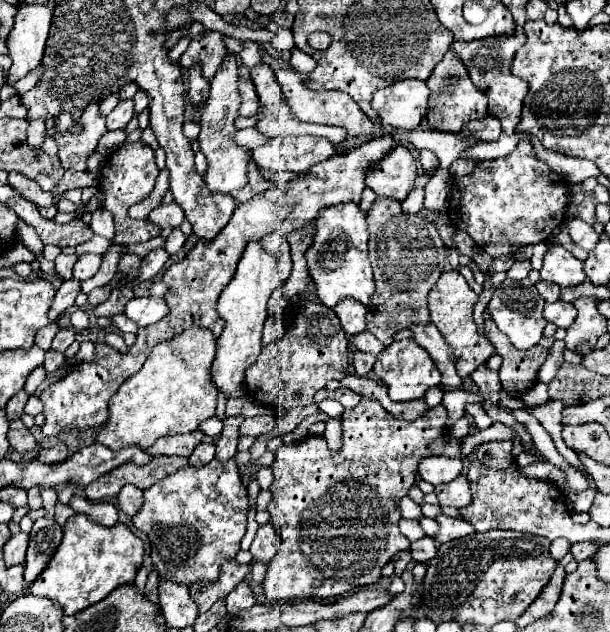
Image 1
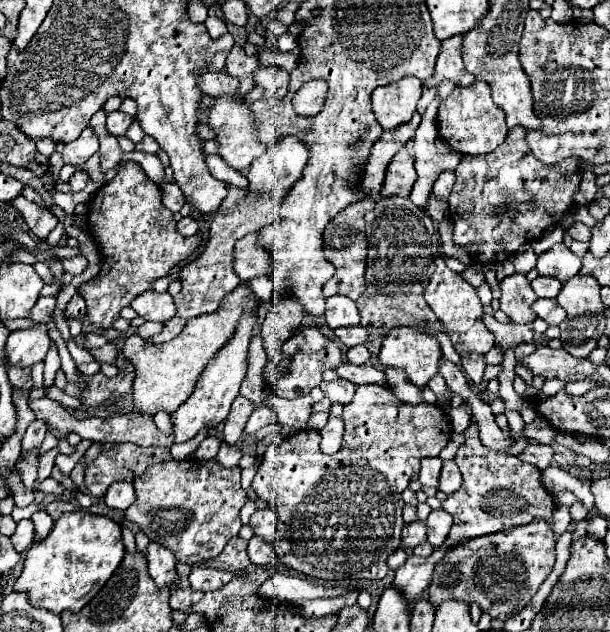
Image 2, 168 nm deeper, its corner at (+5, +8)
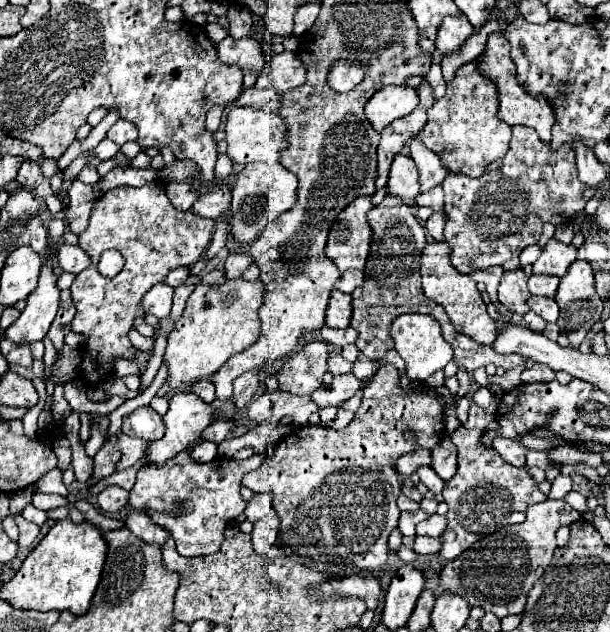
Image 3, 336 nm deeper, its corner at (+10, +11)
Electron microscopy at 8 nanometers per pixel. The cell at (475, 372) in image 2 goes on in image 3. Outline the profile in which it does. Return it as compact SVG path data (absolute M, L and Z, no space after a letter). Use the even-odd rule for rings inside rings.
M388 196L388 200L384 200L380 206L374 206L366 214L366 218L372 228L372 244L370 244L370 254L366 262L364 284L356 288L352 294L354 312L350 320L350 326L358 332L356 346L366 358L382 360L386 352L392 348L390 322L394 320L394 316L400 316L406 312L420 312L420 314L428 314L434 320L438 320L444 340L454 350L454 360L468 372L474 372L476 368L486 366L490 362L494 362L496 366L504 370L516 368L526 362L526 358L520 354L496 354L492 346L480 346L480 344L474 344L474 340L470 340L468 336L458 336L450 320L446 320L444 308L438 304L430 306L430 300L426 300L422 292L422 282L420 282L422 280L420 278L420 264L422 264L420 256L426 246L426 228L412 214L412 206L404 204L404 218L402 218L402 204L396 198Z

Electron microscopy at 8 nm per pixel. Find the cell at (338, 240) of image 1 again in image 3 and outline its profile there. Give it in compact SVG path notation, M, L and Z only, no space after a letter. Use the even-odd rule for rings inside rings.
M358 196L352 204L348 204L338 218L334 220L330 234L328 234L328 244L326 244L326 256L338 266L340 270L340 280L334 284L336 290L352 294L362 282L364 282L364 264L368 258L368 250L370 250L370 226L366 224L366 212L372 208L370 196Z

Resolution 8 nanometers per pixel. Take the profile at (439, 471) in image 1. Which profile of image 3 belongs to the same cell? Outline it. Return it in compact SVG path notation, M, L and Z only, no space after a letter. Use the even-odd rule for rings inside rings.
M420 466L420 468L416 470L416 474L420 476L420 482L424 482L424 484L428 486L428 490L432 490L432 492L436 492L436 494L442 492L444 482L440 480L440 476L438 476L430 466Z

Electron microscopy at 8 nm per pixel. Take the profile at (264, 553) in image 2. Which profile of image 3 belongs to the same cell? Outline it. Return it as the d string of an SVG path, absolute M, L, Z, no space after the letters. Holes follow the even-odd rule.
M270 512L270 516L262 518L258 524L254 524L252 530L252 544L256 554L268 554L268 550L278 540L278 516L276 512Z

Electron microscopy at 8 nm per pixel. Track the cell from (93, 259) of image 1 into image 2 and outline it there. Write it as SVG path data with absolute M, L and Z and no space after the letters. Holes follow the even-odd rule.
M75 255L75 257L71 257L71 259L63 259L61 265L63 265L63 269L65 269L67 273L71 273L71 275L81 275L81 273L87 269L87 259L85 259L83 255Z

